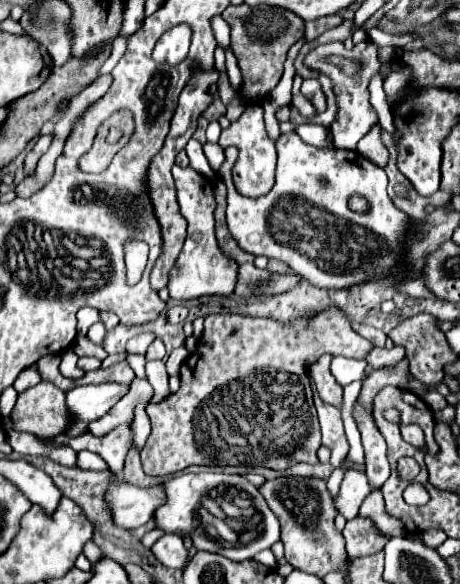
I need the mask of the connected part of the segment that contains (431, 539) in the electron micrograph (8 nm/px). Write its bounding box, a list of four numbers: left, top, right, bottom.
[421,530,443,546]

